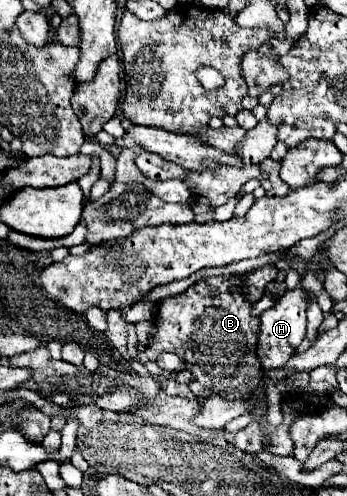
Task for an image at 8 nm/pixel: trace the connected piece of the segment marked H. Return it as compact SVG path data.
M297 284L293 290L287 290L281 300L269 310L261 314L261 332L257 338L257 356L263 370L281 368L289 356L293 356L295 348L305 338L305 310L309 306L309 292Z

